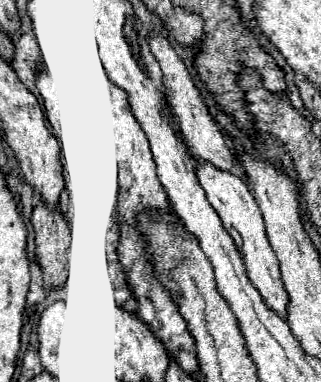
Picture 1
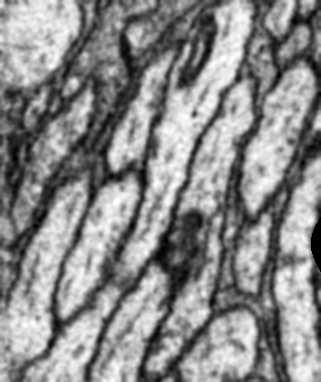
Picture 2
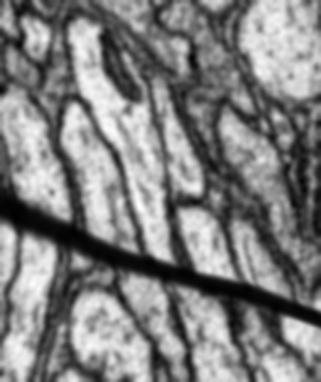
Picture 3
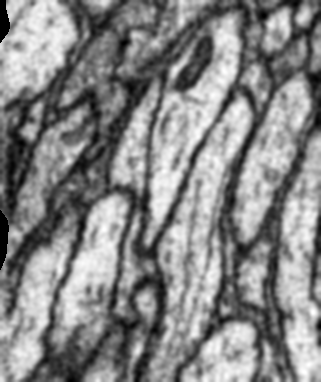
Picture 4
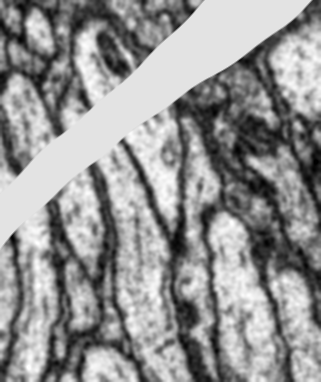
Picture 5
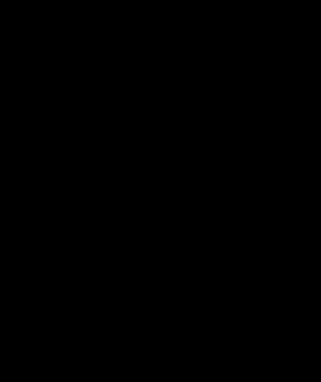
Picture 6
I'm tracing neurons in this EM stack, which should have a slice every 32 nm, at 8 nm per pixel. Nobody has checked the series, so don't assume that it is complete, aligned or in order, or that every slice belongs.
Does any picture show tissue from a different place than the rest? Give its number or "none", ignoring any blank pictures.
none

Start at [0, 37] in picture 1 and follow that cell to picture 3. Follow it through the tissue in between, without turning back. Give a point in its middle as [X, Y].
[16, 67]

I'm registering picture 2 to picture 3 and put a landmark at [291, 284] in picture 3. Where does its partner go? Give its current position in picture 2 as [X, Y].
[20, 262]

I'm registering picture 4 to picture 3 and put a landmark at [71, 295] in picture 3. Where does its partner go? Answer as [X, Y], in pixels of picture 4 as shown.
[258, 318]

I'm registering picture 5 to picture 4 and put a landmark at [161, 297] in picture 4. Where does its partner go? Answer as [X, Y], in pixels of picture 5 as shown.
[173, 311]

